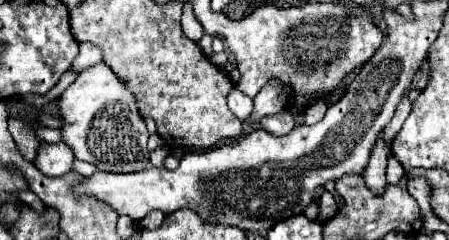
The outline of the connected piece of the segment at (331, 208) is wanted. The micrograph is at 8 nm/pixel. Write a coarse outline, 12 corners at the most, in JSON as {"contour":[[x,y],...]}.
{"contour":[[325,191],[320,198],[322,223],[332,218],[338,206],[334,196]]}

